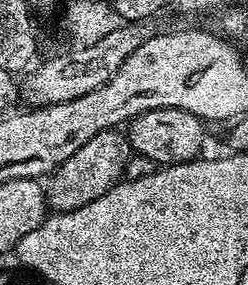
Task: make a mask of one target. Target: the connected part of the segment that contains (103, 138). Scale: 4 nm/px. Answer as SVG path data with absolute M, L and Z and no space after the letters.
M111 128L104 132L96 132L88 144L76 148L64 164L60 164L49 175L45 183L46 205L51 211L61 212L64 210L75 210L84 208L84 204L92 204L104 192L108 192L113 186L123 181L126 173L126 165L132 156L130 141L121 129Z

